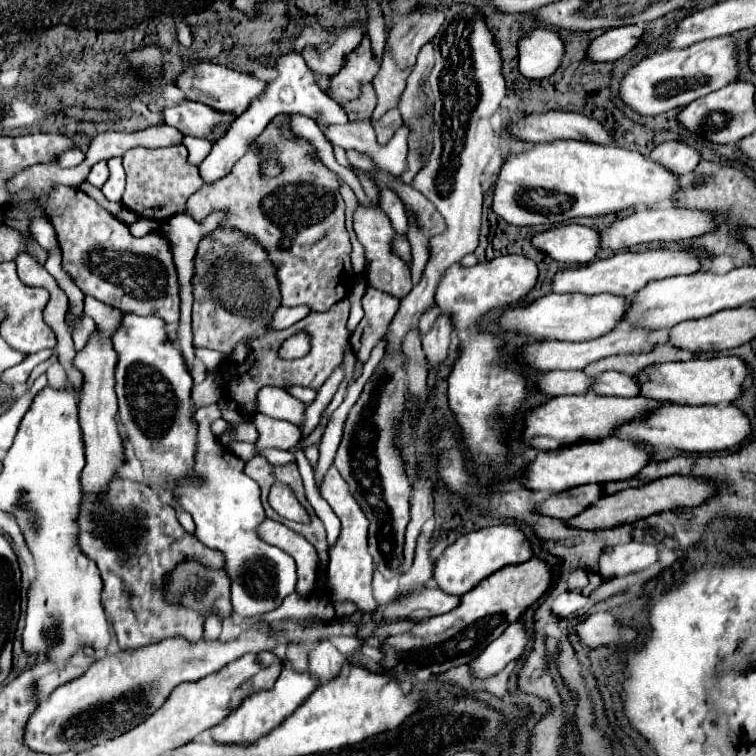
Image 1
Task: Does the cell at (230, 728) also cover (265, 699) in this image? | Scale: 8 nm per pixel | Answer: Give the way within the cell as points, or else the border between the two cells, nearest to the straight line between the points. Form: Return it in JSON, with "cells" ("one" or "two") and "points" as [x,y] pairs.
{"cells":"one","points":[[245,711]]}

